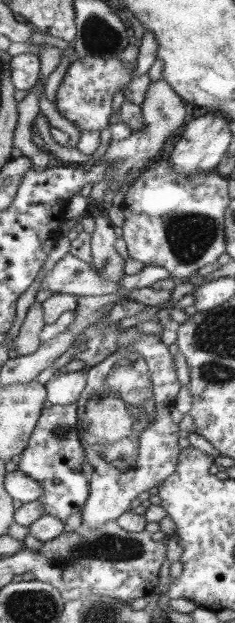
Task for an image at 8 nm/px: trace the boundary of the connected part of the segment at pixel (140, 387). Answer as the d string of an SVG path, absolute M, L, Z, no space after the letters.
M140 335L140 339L136 339L134 343L126 347L120 347L116 351L110 353L110 356L106 357L103 361L100 361L97 365L94 365L87 373L87 384L82 395L75 403L77 405L77 425L81 429L80 443L84 450L86 463L91 464L93 467L92 475L88 480L88 486L90 486L90 494L86 503L82 506L82 524L89 526L89 528L97 528L102 524L107 524L108 521L115 521L118 517L122 516L126 511L130 511L132 508L132 500L138 498L138 494L146 492L153 486L160 486L161 483L171 476L176 469L177 459L182 456L182 449L178 446L178 437L180 428L174 422L172 422L171 410L174 406L174 400L177 394L180 392L183 386L178 377L176 377L176 363L174 363L174 355L168 351L168 347L160 340L161 335Z

